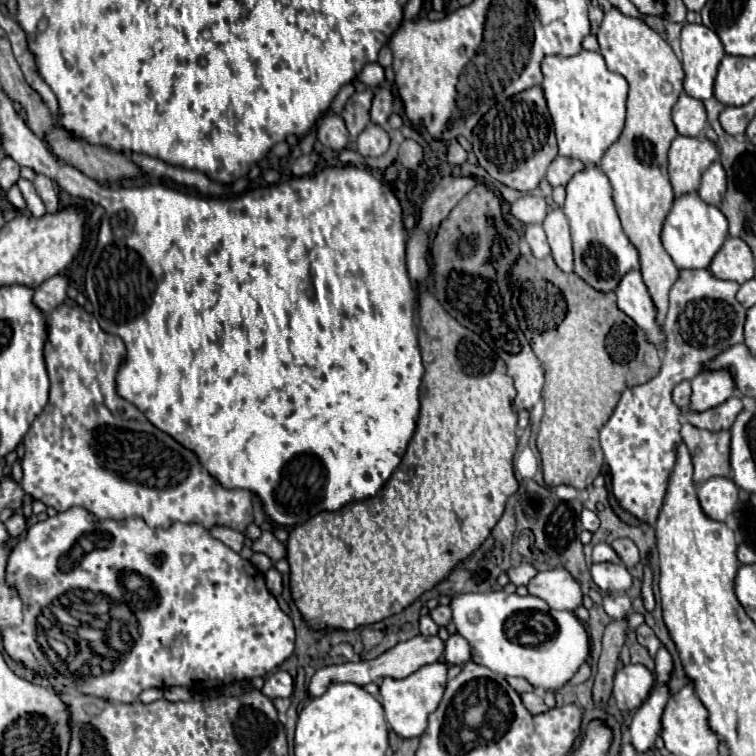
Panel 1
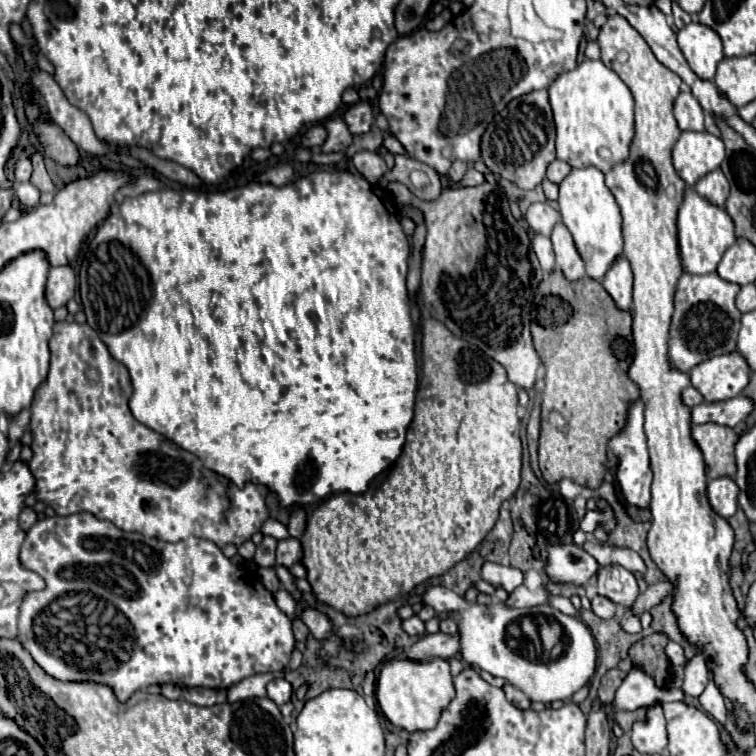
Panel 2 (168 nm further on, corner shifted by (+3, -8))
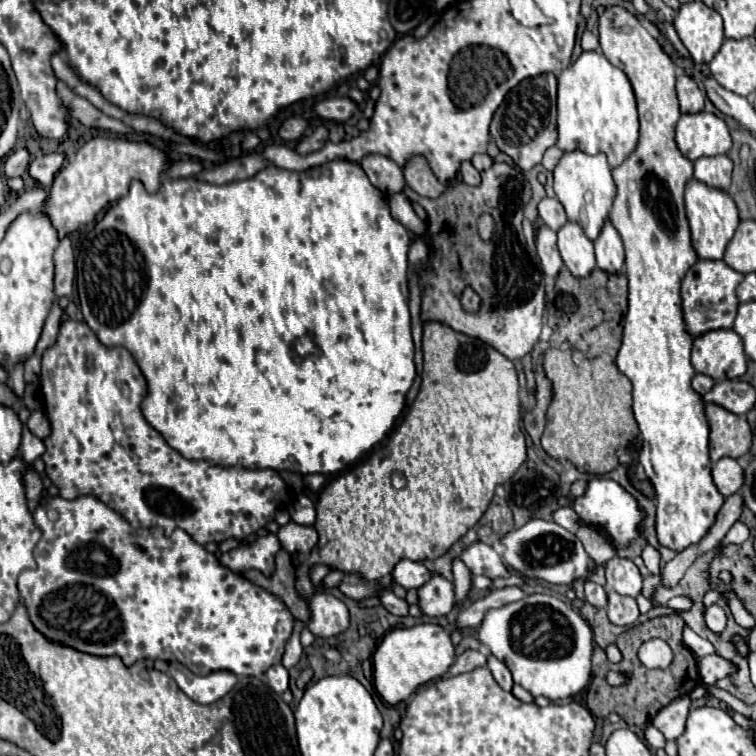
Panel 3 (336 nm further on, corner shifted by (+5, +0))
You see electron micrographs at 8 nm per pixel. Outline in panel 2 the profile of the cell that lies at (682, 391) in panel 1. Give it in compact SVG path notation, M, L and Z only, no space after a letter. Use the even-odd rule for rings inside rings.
M689 386L689 388L685 388L685 392L683 392L683 402L685 402L689 408L693 408L693 406L697 406L697 404L703 402L703 396L699 394L699 390L695 390L693 386Z

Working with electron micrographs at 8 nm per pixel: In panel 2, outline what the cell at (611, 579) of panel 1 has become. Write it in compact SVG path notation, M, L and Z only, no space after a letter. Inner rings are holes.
M619 564L601 568L597 572L597 580L599 580L599 594L615 604L633 606L633 602L639 596L639 586L635 576Z

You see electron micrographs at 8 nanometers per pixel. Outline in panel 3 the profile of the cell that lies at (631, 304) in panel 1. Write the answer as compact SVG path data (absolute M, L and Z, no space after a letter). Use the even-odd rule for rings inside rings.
M607 222L595 240L595 256L597 256L597 268L607 274L623 274L625 270L625 252L623 242L613 228L611 222Z

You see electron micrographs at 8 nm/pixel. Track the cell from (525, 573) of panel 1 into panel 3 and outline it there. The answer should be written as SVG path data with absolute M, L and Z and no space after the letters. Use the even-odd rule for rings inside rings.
M475 542L471 544L463 554L461 554L461 560L467 564L467 568L477 576L477 574L483 574L483 576L489 576L491 580L493 578L509 578L511 572L509 568L503 564L501 556L487 544L483 542Z

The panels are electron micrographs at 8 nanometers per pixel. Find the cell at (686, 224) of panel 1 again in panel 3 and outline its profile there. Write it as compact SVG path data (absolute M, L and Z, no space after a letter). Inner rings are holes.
M693 178L685 186L685 212L691 228L691 242L699 260L721 260L725 246L739 224L739 212L731 196L723 190L709 188L707 184Z

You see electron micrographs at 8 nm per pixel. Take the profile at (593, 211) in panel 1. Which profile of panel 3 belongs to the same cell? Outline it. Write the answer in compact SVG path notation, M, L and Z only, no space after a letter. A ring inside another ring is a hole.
M579 150L575 152L565 152L563 158L559 160L557 168L553 170L555 182L553 182L553 190L559 198L559 202L563 204L567 218L571 222L581 224L585 236L589 240L597 240L599 232L603 230L603 224L609 220L609 212L611 212L611 204L615 200L615 182L611 176L611 166L607 164L607 158L603 156L603 152L591 156L591 154L583 154Z

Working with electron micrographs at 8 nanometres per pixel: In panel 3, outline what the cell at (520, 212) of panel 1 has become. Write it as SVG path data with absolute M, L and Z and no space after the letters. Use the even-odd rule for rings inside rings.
M543 198L539 202L537 210L539 210L541 222L547 224L551 230L559 230L567 222L565 210L563 210L563 206L561 206L561 202L557 198Z

